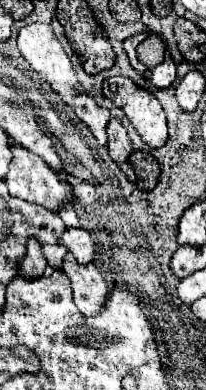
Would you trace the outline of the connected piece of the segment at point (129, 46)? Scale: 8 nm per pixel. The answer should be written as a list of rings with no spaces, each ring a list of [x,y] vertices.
[[[138,33],[138,35],[132,35],[132,37],[128,37],[128,39],[124,41],[124,51],[128,53],[130,61],[134,61],[136,65],[142,65],[142,63],[138,63],[136,47],[138,47],[138,43],[140,43],[140,41],[144,41],[144,39],[146,39],[146,35],[148,35],[148,33]]]

